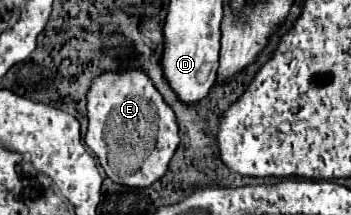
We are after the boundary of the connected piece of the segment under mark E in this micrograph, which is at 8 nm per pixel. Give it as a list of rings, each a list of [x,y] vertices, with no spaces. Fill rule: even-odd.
[[[144,72],[96,76],[88,92],[86,144],[112,182],[130,188],[152,186],[166,170],[178,148],[178,126],[172,108],[162,100]]]

